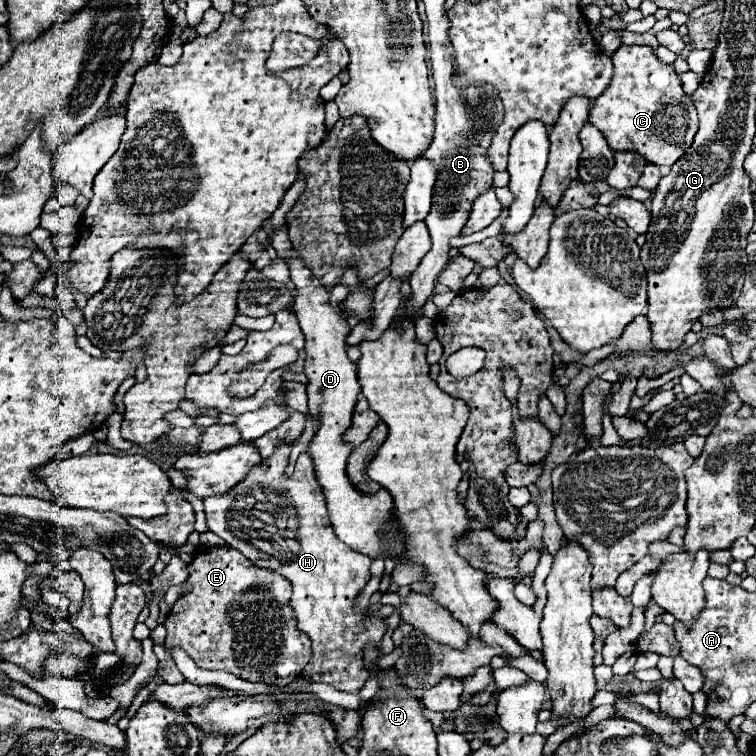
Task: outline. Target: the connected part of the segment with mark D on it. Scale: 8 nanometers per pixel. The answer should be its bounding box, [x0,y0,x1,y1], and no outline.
[285,249,405,559]

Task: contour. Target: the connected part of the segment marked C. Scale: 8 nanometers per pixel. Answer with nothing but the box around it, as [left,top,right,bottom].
[589,45,699,167]

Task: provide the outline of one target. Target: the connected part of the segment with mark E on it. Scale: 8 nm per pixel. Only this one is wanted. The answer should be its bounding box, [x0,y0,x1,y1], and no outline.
[165,547,311,687]

